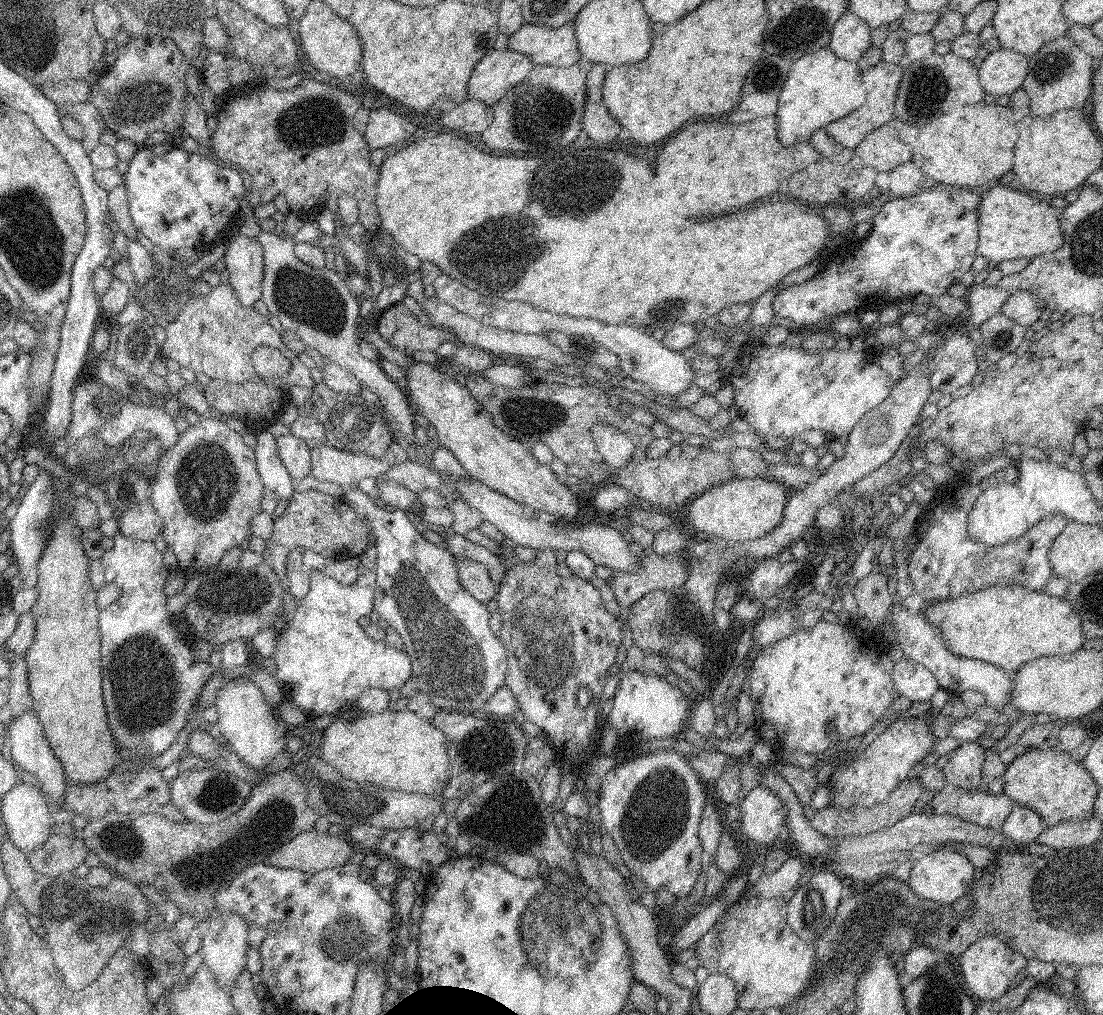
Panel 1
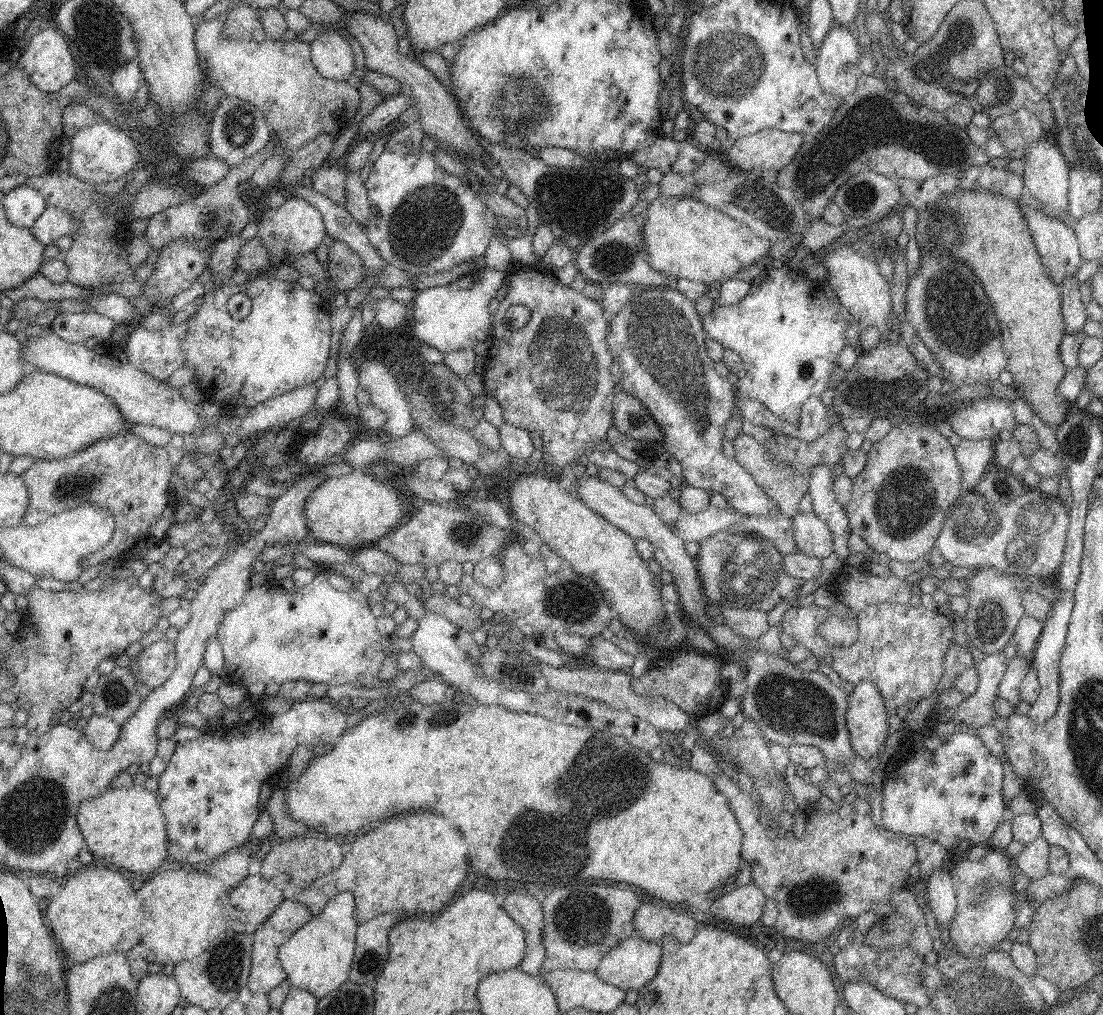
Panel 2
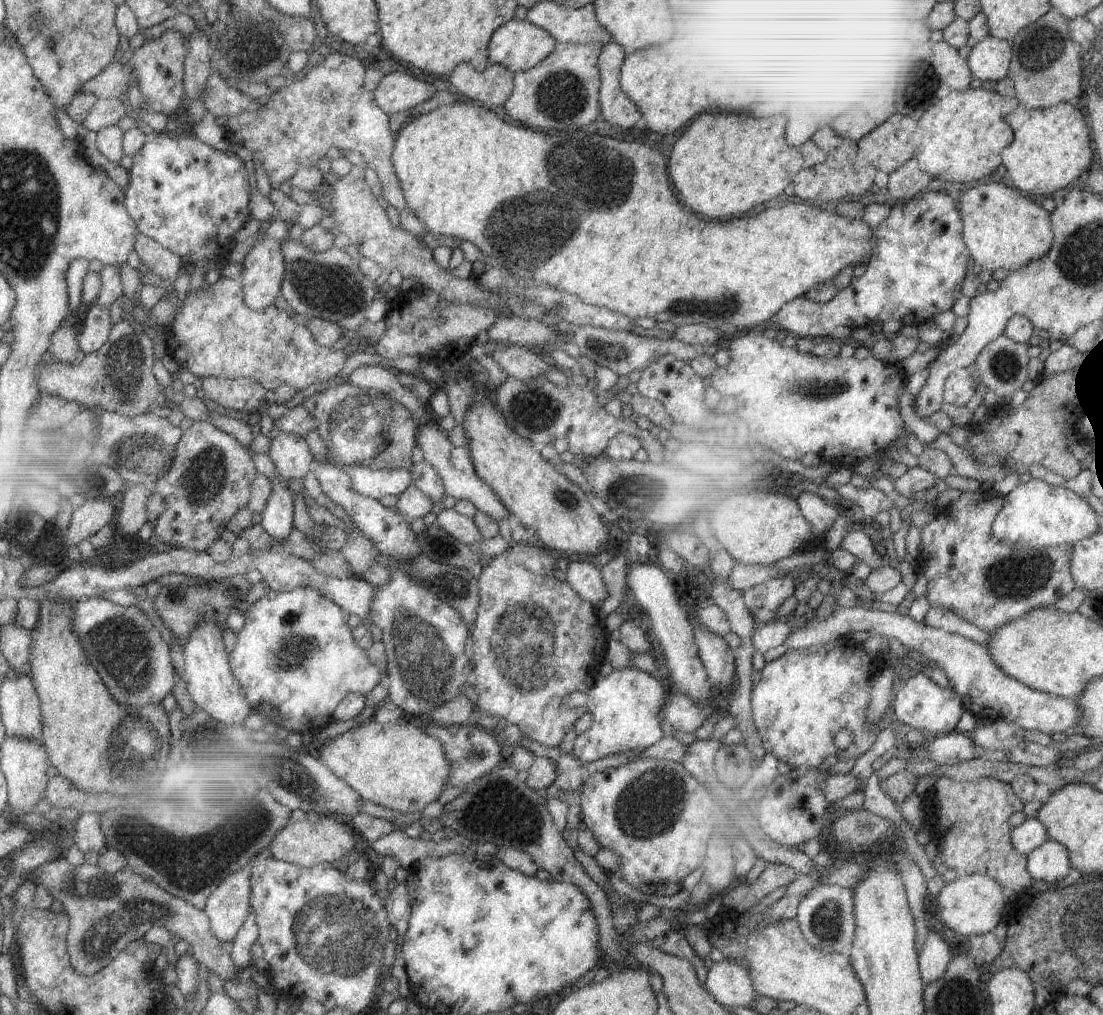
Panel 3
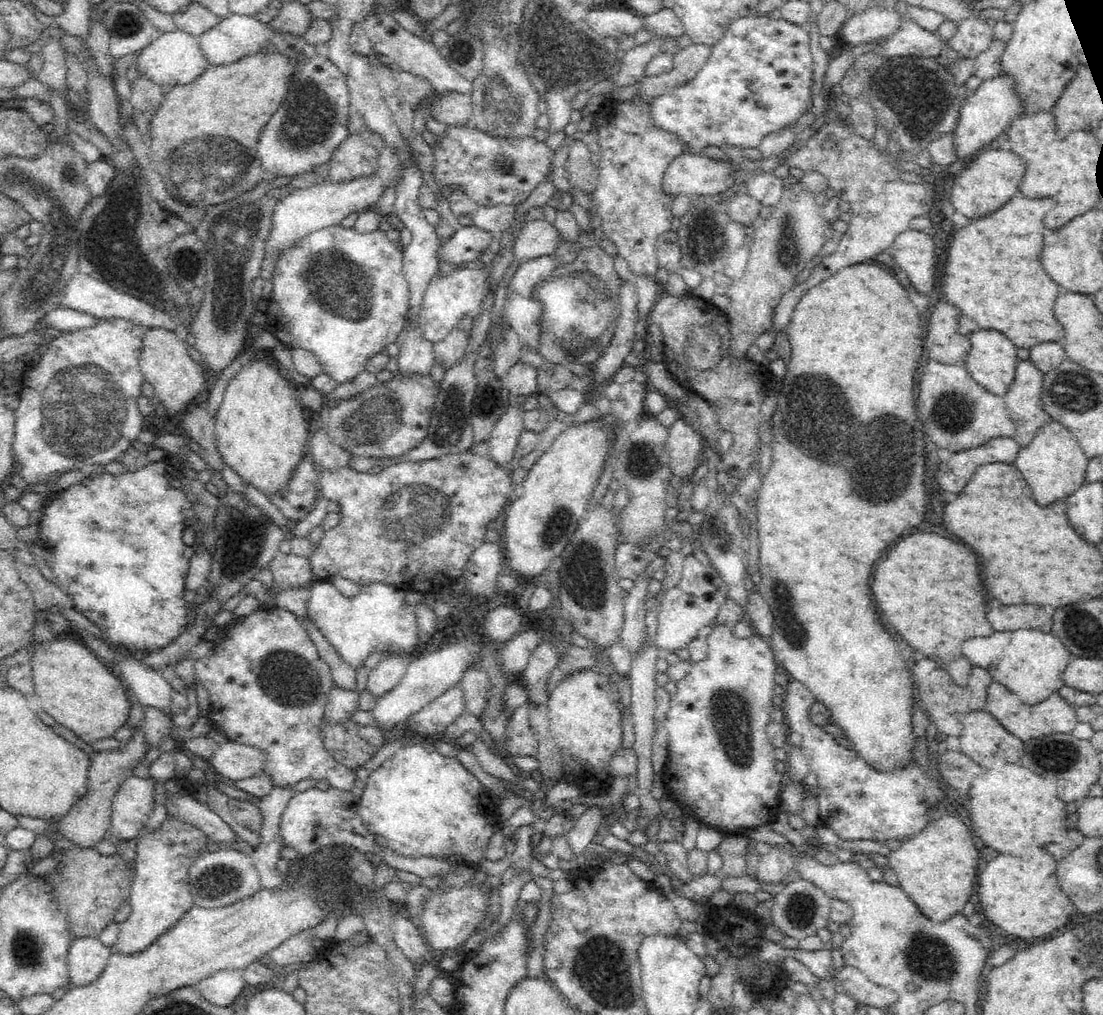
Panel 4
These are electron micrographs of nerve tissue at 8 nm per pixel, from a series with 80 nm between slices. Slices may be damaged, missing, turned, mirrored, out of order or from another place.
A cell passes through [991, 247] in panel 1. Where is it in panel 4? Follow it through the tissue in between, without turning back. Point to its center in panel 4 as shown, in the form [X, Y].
[936, 867]

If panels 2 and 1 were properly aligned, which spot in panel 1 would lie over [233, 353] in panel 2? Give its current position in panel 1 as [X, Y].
[838, 682]

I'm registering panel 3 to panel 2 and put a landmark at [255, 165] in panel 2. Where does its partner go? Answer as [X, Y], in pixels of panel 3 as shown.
[814, 876]

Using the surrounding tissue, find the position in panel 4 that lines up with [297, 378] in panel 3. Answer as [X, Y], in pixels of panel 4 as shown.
[612, 228]

